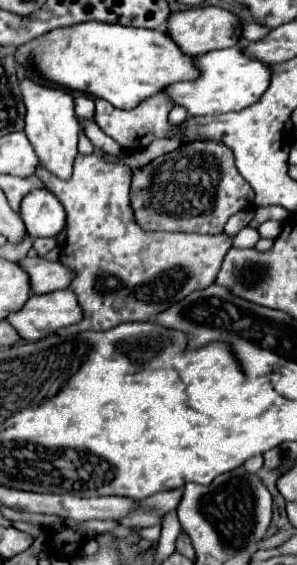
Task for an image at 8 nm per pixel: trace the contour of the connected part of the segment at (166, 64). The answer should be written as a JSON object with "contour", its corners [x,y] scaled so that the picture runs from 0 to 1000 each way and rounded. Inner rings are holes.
{"contour":[[[283,39],[215,53],[175,53],[162,64],[67,81],[54,103],[61,113],[108,110],[155,142],[350,173],[404,195],[444,195],[566,152],[673,135],[653,103],[626,99],[559,57],[357,39]]]}

